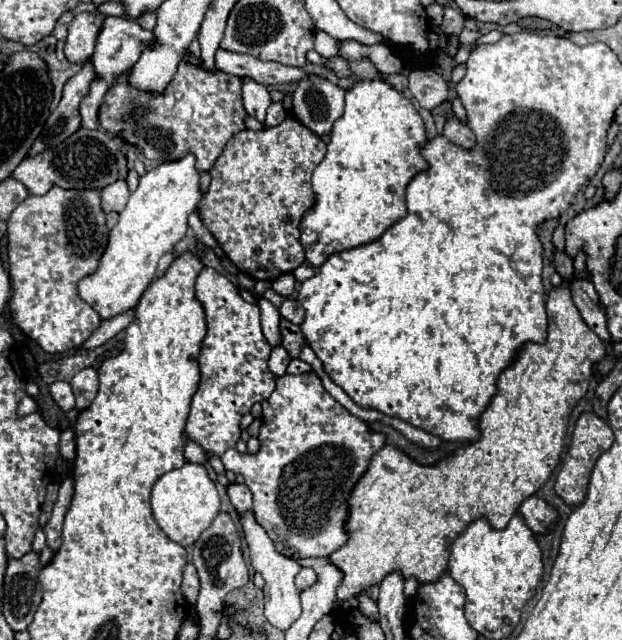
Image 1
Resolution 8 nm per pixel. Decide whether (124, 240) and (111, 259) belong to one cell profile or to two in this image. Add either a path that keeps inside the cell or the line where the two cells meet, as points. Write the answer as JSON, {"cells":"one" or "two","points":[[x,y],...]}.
{"cells":"one","points":[[118,248]]}

